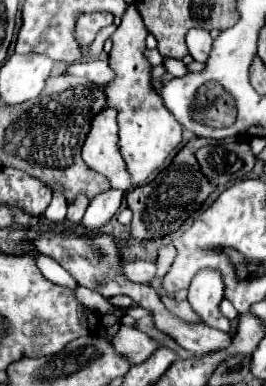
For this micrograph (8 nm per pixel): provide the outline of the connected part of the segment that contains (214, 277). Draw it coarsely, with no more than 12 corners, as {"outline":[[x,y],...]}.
{"outline":[[200,271],[188,303],[204,325],[230,333],[220,313],[222,275]]}

